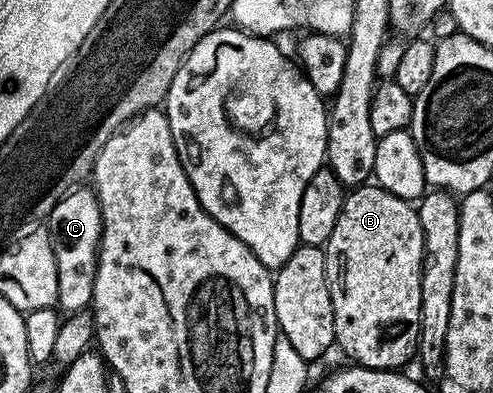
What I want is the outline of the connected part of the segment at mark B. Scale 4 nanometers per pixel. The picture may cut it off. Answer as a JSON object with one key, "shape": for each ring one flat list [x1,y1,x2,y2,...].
{"shape":[[361,185,345,194,338,221,322,250,334,309,335,346,341,347,352,358,349,360,359,366,376,367,379,371,400,369,403,363,413,362,420,332,420,274,424,264,424,234,419,210,409,200,394,197,394,193,379,185]]}

